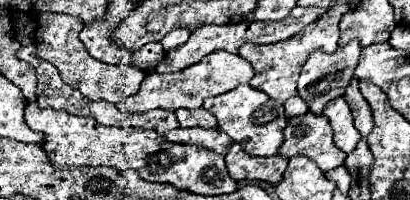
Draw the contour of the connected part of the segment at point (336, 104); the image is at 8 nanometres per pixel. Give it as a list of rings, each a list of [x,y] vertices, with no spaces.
[[[343,97],[331,99],[331,101],[325,105],[323,115],[325,115],[325,117],[329,119],[329,123],[331,123],[335,145],[337,145],[343,153],[351,153],[351,149],[355,149],[355,145],[361,141],[361,133],[355,129],[353,117],[351,117],[351,109],[345,105]]]

